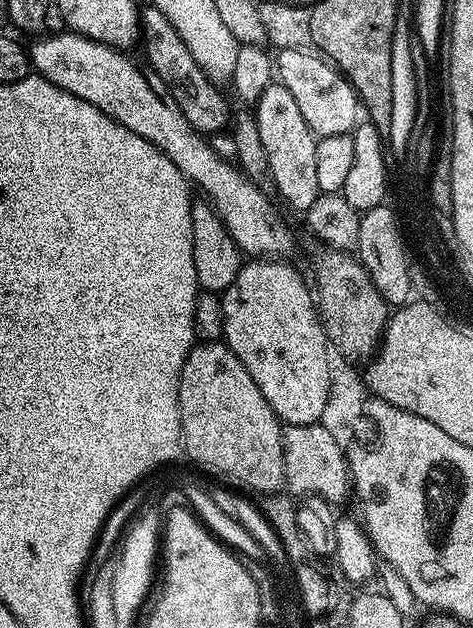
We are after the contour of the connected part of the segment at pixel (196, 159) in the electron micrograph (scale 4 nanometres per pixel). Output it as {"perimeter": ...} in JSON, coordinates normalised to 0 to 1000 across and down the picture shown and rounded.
{"perimeter":[[[133,51],[108,54],[78,62],[80,67],[70,75],[61,75],[66,107],[76,113],[78,123],[99,124],[118,140],[161,153],[169,159],[186,159],[186,166],[201,169],[220,185],[245,191],[271,210],[288,210],[304,223],[313,223],[330,237],[345,239],[372,261],[372,268],[393,282],[395,291],[421,296],[438,309],[442,326],[450,328],[455,338],[465,344],[469,355],[482,363],[490,382],[501,389],[503,396],[514,406],[526,408],[537,414],[596,414],[622,398],[622,373],[605,361],[605,354],[579,336],[575,315],[560,311],[550,301],[541,299],[533,287],[505,269],[484,252],[467,252],[448,234],[442,232],[438,221],[389,191],[389,178],[364,159],[347,127],[330,121],[330,115],[311,108],[298,97],[273,92],[264,78],[230,73],[218,67],[205,67],[192,61],[180,61],[175,54],[154,51]]]}

